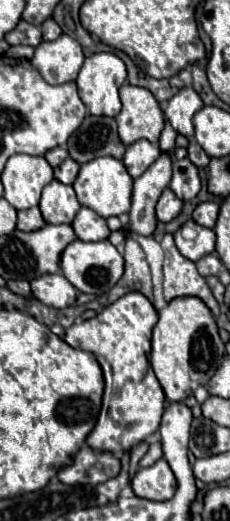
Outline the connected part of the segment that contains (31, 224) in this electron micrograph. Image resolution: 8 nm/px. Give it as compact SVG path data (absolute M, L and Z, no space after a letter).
M31 207L29 211L19 211L17 215L17 229L19 231L37 231L45 225L39 207Z

